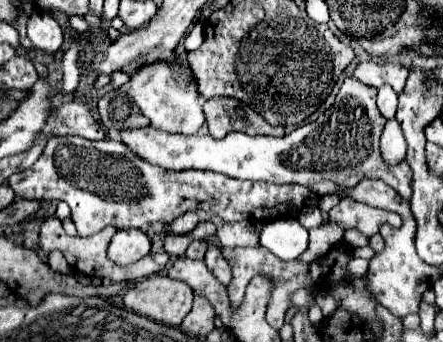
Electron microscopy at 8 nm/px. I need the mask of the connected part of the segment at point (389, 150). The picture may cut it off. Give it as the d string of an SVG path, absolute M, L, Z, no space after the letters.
M396 119L386 121L386 127L384 127L384 133L380 139L380 147L382 147L382 157L390 165L394 165L406 157L406 141L404 141L402 129Z

